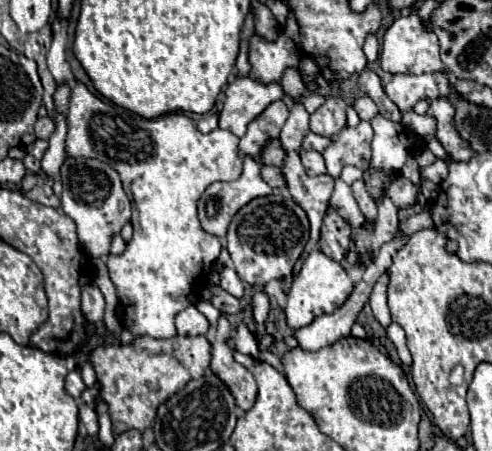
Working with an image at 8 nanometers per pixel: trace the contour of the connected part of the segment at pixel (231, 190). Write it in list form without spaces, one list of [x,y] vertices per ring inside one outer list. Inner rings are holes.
[[[246,155],[244,157],[244,173],[240,175],[240,179],[236,181],[230,181],[230,183],[212,183],[200,197],[198,201],[198,219],[200,219],[200,225],[206,233],[212,233],[216,237],[226,237],[226,229],[232,221],[232,217],[238,213],[240,207],[244,207],[248,201],[252,201],[254,197],[262,197],[262,195],[270,195],[272,193],[272,187],[262,181],[260,177],[260,165],[250,157]]]

